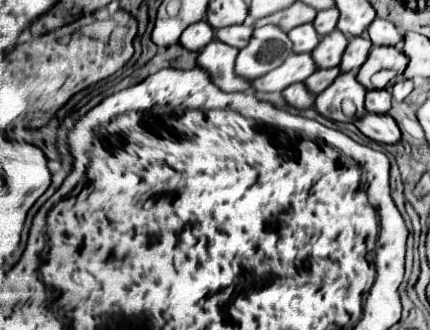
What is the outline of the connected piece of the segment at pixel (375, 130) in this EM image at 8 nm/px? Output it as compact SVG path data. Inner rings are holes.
M367 113L365 117L355 121L355 127L365 137L369 137L371 141L377 141L377 143L389 143L391 145L391 143L397 143L401 139L401 131L399 131L399 127L391 115Z

